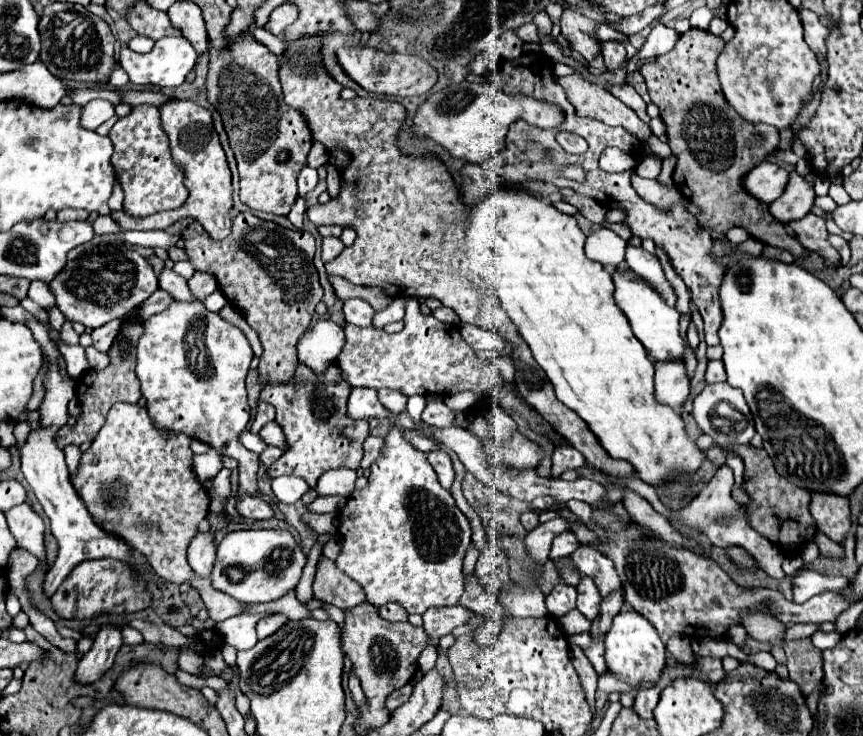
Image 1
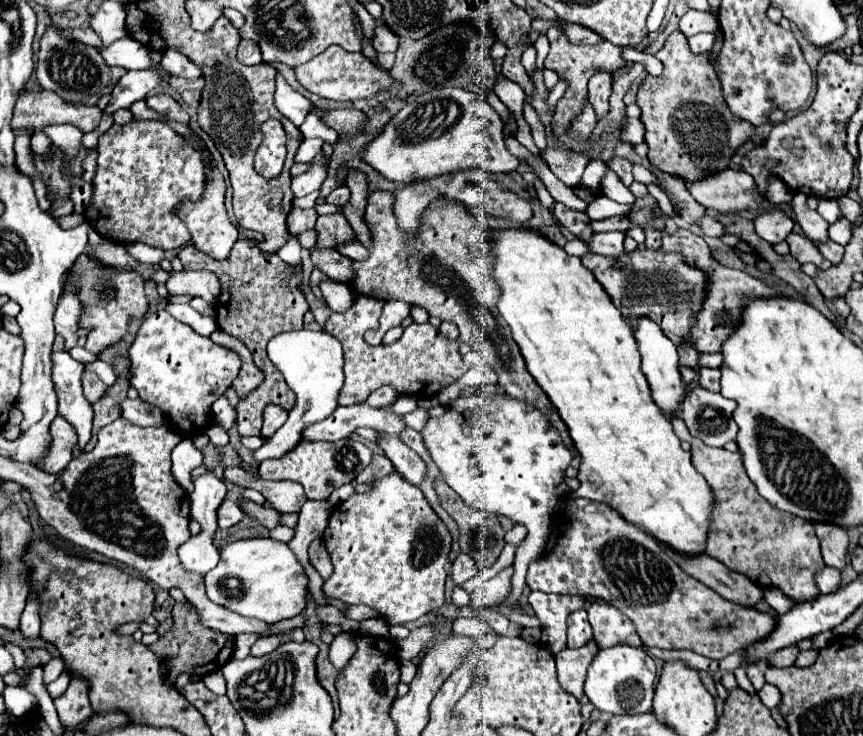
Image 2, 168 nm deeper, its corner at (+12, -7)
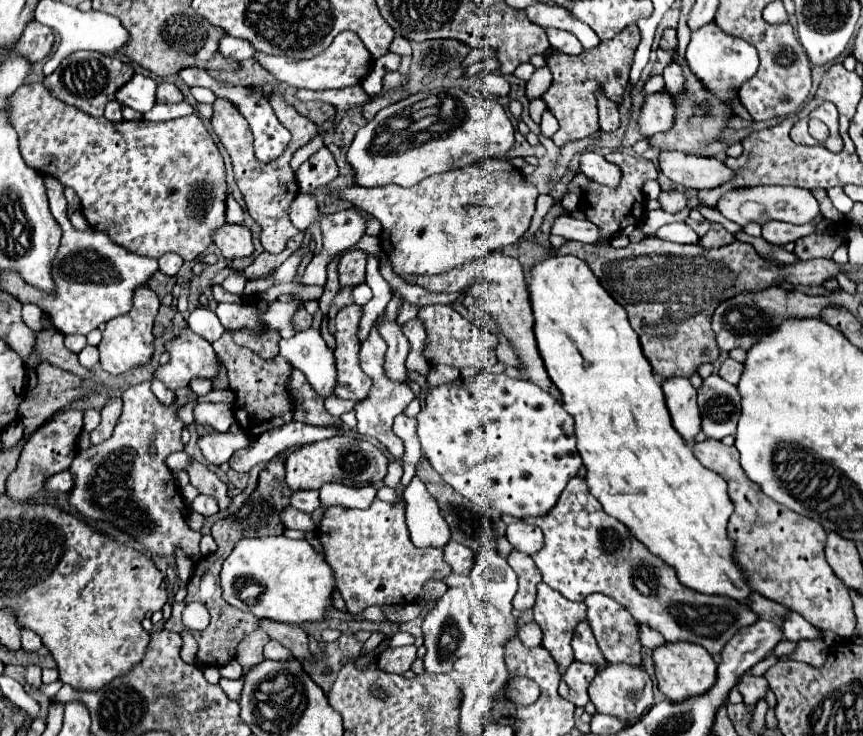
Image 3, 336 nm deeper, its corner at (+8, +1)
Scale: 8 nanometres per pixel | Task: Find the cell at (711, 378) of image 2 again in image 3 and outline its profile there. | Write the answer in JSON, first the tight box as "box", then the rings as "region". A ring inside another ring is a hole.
{"box":[719,359,743,385],"region":[[[725,359],[725,361],[721,363],[719,375],[721,375],[723,379],[727,379],[729,383],[737,385],[737,383],[739,383],[739,377],[741,377],[741,371],[743,371],[743,365],[741,365],[741,363],[737,363],[737,361],[733,361],[733,359]]]}

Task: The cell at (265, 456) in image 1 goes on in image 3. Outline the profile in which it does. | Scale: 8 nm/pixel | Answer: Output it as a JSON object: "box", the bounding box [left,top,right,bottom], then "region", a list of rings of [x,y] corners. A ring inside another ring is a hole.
{"box":[279,329,337,397],"region":[[[307,329],[295,333],[295,337],[291,339],[281,339],[279,347],[281,347],[279,355],[287,357],[293,363],[293,367],[301,369],[311,387],[319,395],[323,397],[333,395],[337,383],[335,357],[317,329]]]}

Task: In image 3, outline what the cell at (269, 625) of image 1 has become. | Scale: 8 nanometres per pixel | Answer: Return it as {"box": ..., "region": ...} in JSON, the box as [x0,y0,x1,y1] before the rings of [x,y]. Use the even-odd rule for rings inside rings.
{"box":[263,641,295,661],"region":[[[269,641],[263,649],[263,655],[265,655],[265,659],[273,659],[273,661],[291,661],[291,659],[295,659],[293,653],[277,641]]]}

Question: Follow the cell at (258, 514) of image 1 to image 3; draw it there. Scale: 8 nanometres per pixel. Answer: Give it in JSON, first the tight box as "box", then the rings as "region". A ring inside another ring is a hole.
{"box":[185,461,229,511],"region":[[[191,461],[191,465],[185,469],[189,479],[191,479],[191,485],[197,487],[203,495],[211,495],[219,501],[221,505],[221,511],[227,509],[229,505],[229,497],[227,497],[227,485],[213,473],[209,471],[205,465],[201,465],[199,461]]]}

